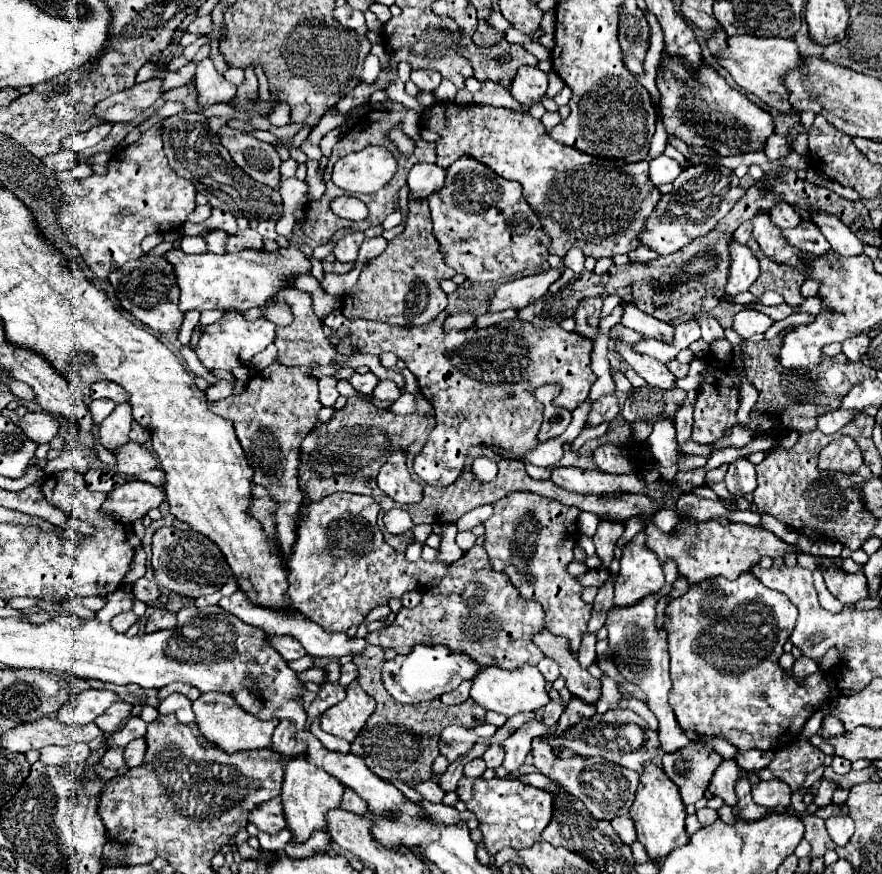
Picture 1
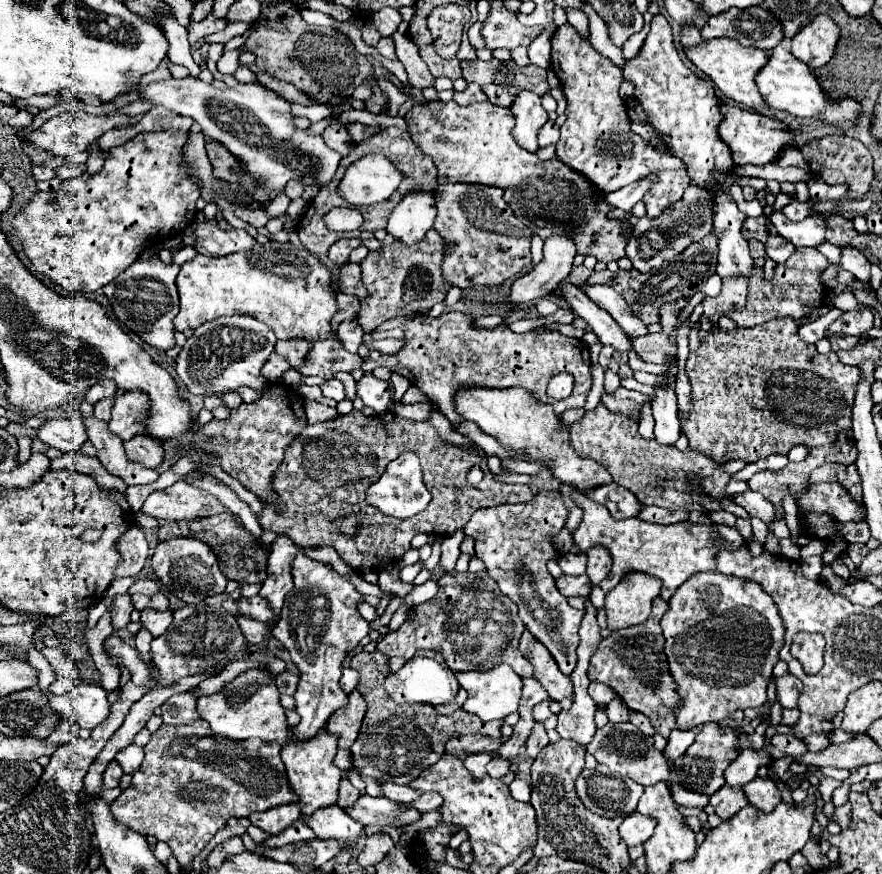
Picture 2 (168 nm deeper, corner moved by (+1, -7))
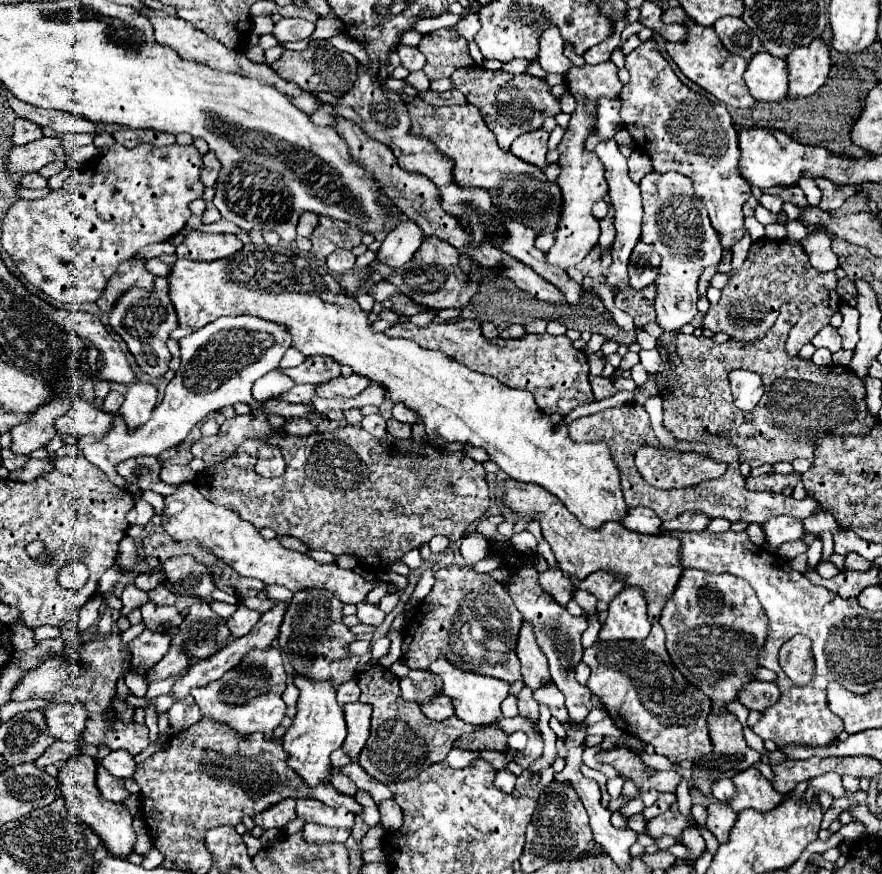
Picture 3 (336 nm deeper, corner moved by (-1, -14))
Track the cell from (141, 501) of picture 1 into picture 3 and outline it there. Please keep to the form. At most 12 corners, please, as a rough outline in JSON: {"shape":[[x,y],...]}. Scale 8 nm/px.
{"shape":[[195,484],[165,496],[173,540],[195,540],[237,574],[293,592],[321,588],[359,604],[353,570],[263,540]]}

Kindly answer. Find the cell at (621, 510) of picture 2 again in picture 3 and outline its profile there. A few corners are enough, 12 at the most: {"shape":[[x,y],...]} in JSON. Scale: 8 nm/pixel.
{"shape":[[631,508],[621,522],[639,534],[661,534],[651,508]]}

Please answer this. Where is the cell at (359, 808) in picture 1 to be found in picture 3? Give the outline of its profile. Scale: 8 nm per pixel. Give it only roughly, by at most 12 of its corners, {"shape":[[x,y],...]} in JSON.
{"shape":[[337,772],[331,776],[341,794],[353,796],[357,792],[355,782]]}

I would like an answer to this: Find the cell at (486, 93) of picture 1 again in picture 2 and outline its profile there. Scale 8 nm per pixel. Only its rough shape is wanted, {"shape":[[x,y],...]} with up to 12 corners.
{"shape":[[467,85],[463,93],[455,93],[457,105],[487,101],[477,85]]}

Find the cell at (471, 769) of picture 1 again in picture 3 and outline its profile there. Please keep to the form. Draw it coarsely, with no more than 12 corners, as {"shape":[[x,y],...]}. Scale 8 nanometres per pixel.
{"shape":[[453,748],[445,760],[453,768],[467,768],[477,752]]}

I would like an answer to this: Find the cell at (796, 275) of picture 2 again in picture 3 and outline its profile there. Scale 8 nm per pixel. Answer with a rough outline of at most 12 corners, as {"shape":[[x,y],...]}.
{"shape":[[761,238],[703,328],[759,340],[793,302],[797,356],[841,300],[801,244]]}

